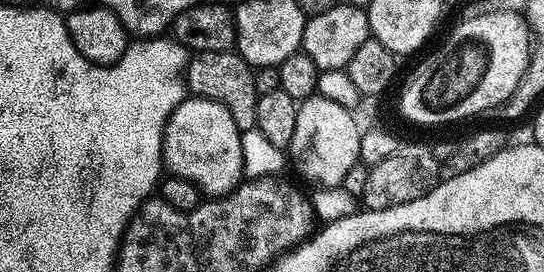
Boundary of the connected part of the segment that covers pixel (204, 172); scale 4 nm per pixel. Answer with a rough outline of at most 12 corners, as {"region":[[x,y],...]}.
{"region":[[185,97],[162,162],[204,196],[245,177],[246,142],[214,100]]}

